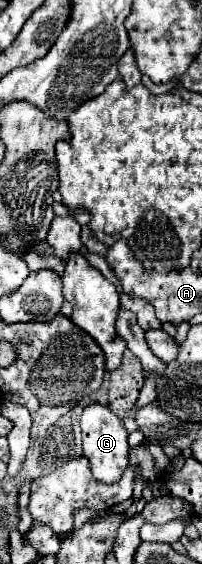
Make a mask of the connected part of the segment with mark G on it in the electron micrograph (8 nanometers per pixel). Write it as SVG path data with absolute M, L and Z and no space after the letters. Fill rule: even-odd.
M93 404L87 406L81 414L81 432L83 432L83 456L89 460L91 474L101 484L115 484L121 480L125 470L129 468L129 444L127 430L107 406Z

